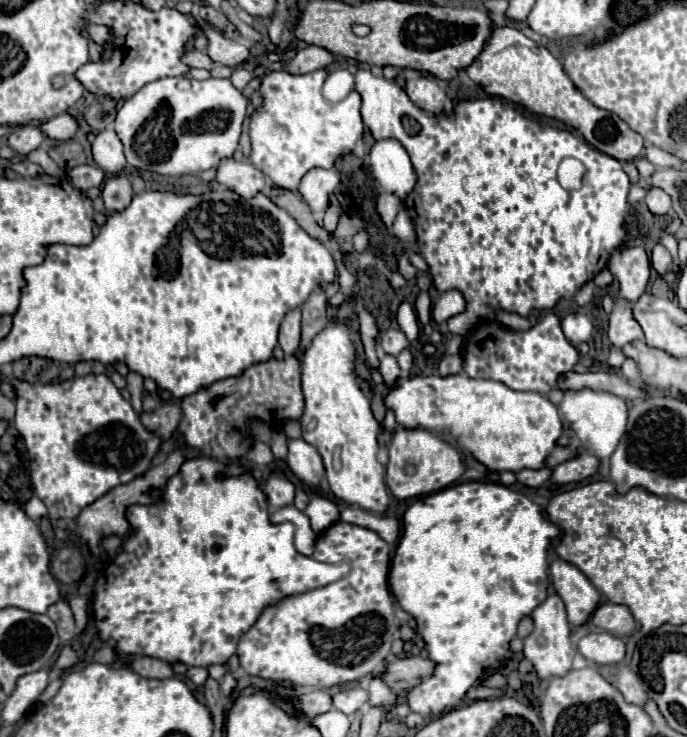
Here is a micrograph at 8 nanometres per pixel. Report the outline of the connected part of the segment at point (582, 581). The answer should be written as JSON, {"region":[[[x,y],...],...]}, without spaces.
{"region":[[[554,560],[550,566],[550,578],[556,594],[564,600],[568,622],[572,626],[582,626],[594,614],[600,604],[600,592],[592,582],[572,564],[564,560]]]}

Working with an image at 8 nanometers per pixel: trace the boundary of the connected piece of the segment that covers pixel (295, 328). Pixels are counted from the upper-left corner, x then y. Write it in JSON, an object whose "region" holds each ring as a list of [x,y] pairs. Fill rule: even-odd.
{"region":[[[292,310],[284,316],[280,324],[280,338],[278,344],[284,350],[284,354],[294,354],[300,348],[300,310]]]}

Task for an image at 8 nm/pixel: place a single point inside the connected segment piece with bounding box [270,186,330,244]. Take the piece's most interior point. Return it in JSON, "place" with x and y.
{"place":[291,202]}

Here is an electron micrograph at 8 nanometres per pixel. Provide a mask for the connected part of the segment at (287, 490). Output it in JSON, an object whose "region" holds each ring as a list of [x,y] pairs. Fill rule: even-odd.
{"region":[[[272,472],[264,484],[264,492],[268,496],[268,504],[272,506],[286,506],[294,502],[294,484],[286,480],[280,472]]]}

